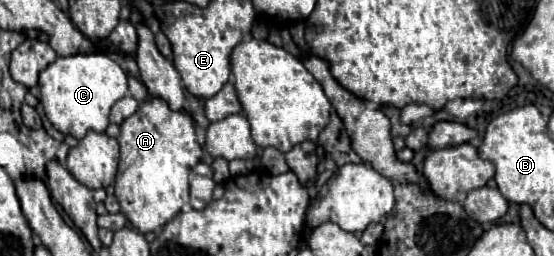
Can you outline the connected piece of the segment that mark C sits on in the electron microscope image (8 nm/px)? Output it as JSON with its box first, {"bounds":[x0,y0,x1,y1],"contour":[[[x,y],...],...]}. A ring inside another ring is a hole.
{"bounds":[40,53,128,139],"contour":[[[104,53],[58,57],[40,73],[40,103],[52,127],[74,139],[82,139],[88,131],[104,133],[108,115],[116,101],[128,95],[128,77],[116,61]]]}

